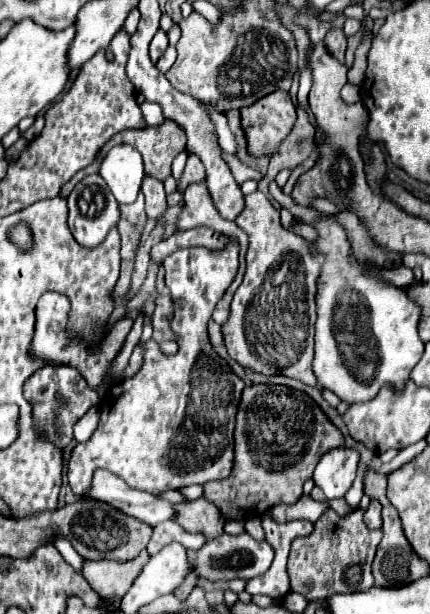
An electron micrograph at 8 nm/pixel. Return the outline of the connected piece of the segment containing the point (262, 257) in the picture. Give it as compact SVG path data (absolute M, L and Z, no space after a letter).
M259 190L245 196L245 208L237 216L235 224L247 232L249 248L245 254L247 270L243 276L241 286L235 290L231 300L231 316L225 324L221 324L223 342L233 360L237 360L243 368L249 368L257 374L265 376L289 376L307 386L315 386L315 374L311 370L313 362L313 332L315 332L315 286L319 280L319 268L323 264L323 256L311 256L311 244L293 232L287 232L281 226L279 210L271 206L267 196Z

